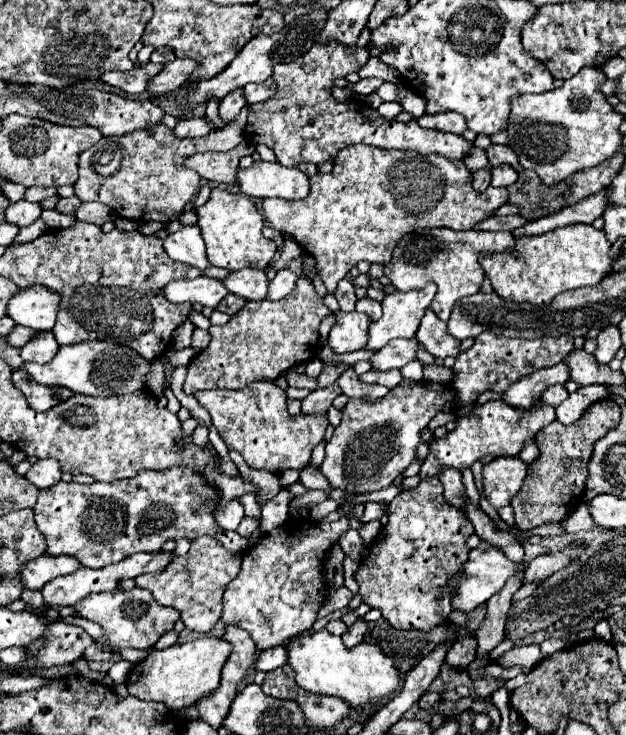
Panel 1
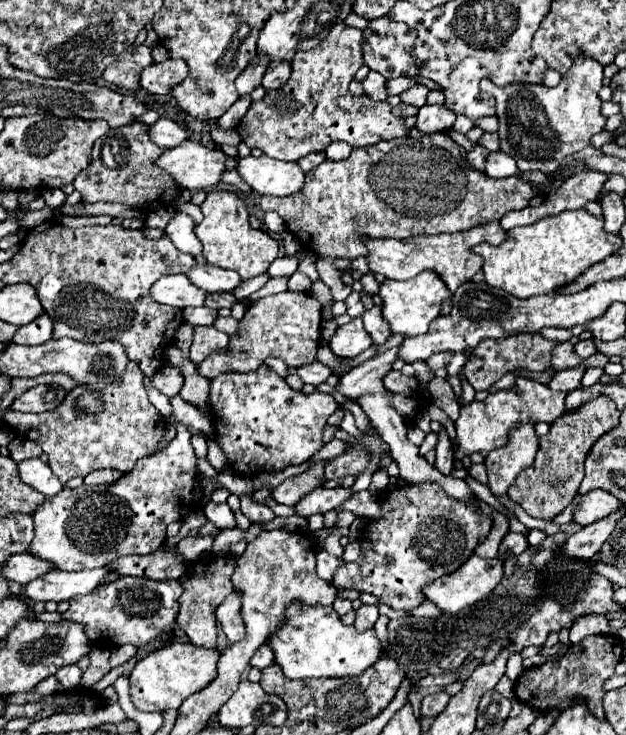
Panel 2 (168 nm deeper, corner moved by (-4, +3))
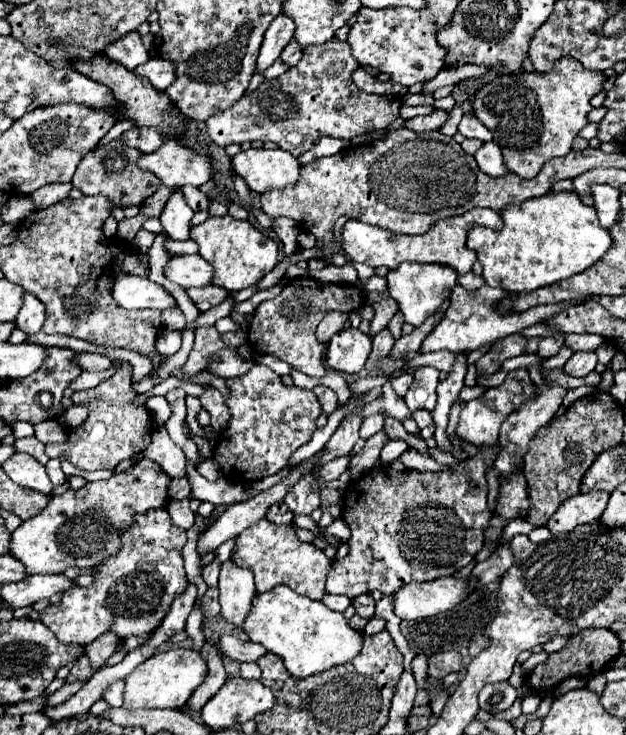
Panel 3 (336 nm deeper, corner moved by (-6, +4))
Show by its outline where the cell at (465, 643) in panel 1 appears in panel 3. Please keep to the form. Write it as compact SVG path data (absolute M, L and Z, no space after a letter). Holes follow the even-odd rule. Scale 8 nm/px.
M436 652L428 660L428 676L434 680L440 680L450 672L458 672L460 668L462 656L458 652Z

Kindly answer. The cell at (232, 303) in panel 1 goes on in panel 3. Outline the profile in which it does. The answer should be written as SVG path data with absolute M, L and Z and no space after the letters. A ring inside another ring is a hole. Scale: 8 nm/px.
M210 284L208 288L188 288L188 294L200 312L214 308L228 298L228 290L214 284Z

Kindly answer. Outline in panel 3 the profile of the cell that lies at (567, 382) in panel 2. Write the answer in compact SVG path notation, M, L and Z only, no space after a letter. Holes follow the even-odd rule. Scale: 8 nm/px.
M576 352L566 364L564 364L564 372L570 374L570 376L586 376L594 370L596 366L596 354L594 352Z

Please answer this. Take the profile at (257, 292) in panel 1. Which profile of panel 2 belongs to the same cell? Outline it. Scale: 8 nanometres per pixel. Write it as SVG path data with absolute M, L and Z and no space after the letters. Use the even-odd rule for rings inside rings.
M194 265L190 273L184 273L190 283L198 285L200 289L206 289L208 293L214 291L234 291L240 285L240 275L236 271L226 271L214 265Z

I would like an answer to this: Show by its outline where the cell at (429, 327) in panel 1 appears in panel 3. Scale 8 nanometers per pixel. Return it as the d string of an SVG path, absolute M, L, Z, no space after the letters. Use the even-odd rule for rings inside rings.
M420 366L414 372L414 382L408 394L404 396L406 406L416 410L428 410L432 412L436 406L436 386L438 386L438 370L434 366Z

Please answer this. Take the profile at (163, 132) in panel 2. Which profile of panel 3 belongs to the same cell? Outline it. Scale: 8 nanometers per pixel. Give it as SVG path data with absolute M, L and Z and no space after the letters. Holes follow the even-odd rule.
M132 128L126 134L122 134L120 140L124 140L124 144L132 148L140 148L142 152L150 154L150 152L156 152L166 138L156 128Z

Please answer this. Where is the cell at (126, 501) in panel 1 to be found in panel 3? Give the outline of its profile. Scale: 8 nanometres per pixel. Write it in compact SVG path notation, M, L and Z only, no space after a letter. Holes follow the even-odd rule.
M140 460L130 470L112 476L110 480L100 482L88 482L80 490L68 490L62 496L52 496L48 506L30 518L28 522L22 522L14 532L10 540L10 554L24 562L28 574L58 574L66 572L68 568L82 568L82 566L98 566L106 558L114 556L122 548L120 532L128 530L136 524L136 516L144 514L152 508L166 508L170 502L168 496L168 484L170 476L152 460Z

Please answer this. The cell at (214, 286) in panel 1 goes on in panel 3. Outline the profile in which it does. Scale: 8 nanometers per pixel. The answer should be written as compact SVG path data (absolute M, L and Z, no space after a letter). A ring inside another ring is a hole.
M124 276L114 280L112 296L122 308L156 308L166 310L176 306L176 298L160 284L148 280L148 276Z

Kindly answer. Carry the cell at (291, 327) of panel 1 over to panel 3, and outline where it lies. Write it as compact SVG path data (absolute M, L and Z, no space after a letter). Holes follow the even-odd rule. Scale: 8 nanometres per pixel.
M300 278L300 282L308 282L308 290L304 290L296 280L290 280L282 294L274 300L262 302L250 322L250 342L256 352L272 354L288 364L292 364L296 370L320 378L324 376L324 344L316 340L316 326L322 320L322 316L328 310L340 310L350 312L358 310L364 304L364 292L356 286L338 286L338 284L324 284L314 278Z

